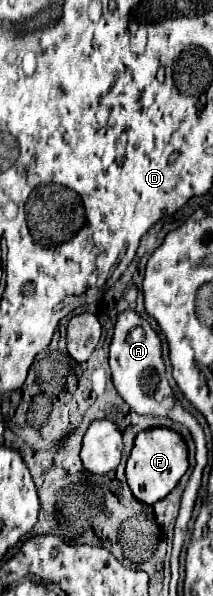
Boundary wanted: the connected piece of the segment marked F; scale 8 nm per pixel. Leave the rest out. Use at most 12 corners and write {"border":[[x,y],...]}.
{"border":[[170,428],[142,430],[126,462],[144,504],[166,498],[188,470]]}

